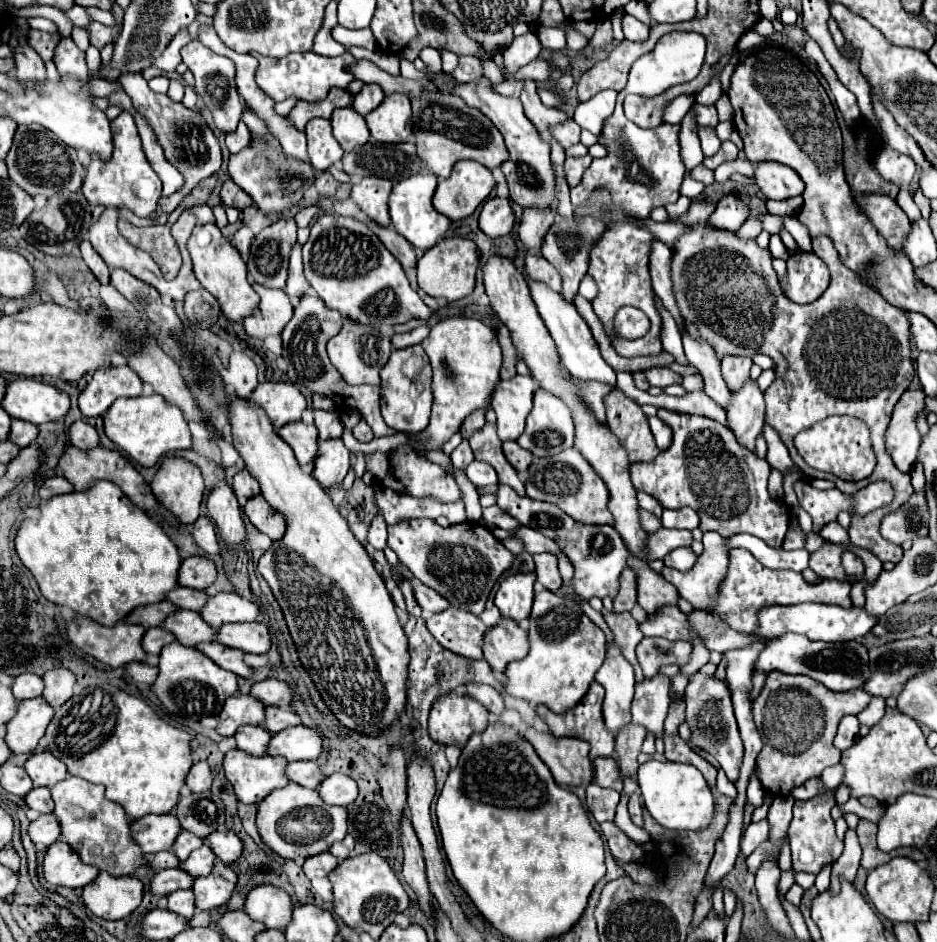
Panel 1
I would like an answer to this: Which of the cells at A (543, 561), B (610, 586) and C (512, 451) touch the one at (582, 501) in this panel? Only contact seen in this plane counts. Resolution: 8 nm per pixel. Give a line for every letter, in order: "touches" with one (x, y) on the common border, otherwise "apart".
A: apart
B: touches (568, 514)
C: touches (530, 463)

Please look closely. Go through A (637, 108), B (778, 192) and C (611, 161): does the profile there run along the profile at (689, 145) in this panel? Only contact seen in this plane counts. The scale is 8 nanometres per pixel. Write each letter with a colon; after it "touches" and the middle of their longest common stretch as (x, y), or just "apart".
A: apart
B: apart
C: touches (679, 150)

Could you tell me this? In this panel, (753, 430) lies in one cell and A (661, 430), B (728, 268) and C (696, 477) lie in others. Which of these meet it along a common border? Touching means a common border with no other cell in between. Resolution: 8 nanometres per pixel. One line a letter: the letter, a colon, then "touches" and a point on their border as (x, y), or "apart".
A: apart
B: touches (764, 408)
C: touches (738, 440)

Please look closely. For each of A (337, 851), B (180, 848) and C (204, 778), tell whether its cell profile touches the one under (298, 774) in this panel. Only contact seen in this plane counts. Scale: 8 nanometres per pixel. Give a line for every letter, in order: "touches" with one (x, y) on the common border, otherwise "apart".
A: apart
B: apart
C: apart

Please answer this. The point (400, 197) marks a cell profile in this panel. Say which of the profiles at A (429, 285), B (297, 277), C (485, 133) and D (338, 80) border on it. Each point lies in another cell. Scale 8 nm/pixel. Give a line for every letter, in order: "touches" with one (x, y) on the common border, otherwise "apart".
A: touches (435, 244)
B: apart
C: touches (431, 173)
D: apart

